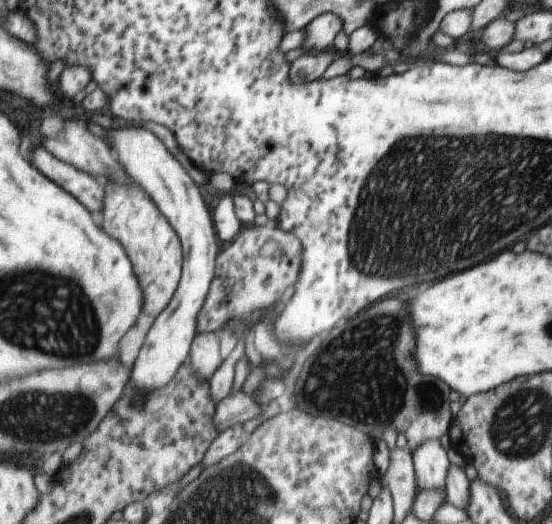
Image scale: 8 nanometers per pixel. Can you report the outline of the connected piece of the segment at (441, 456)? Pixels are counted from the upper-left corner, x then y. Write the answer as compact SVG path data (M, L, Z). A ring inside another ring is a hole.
M429 439L429 441L421 443L415 452L411 452L420 492L447 491L446 480L452 462L452 453L453 451L447 451L438 439Z

